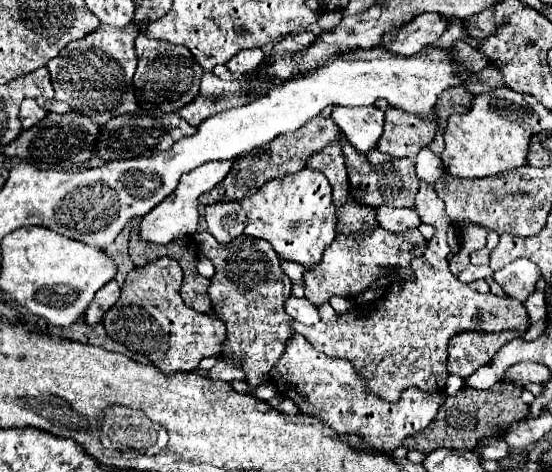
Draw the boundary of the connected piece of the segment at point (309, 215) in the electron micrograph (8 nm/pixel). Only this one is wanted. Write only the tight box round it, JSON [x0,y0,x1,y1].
[240,167,336,267]

